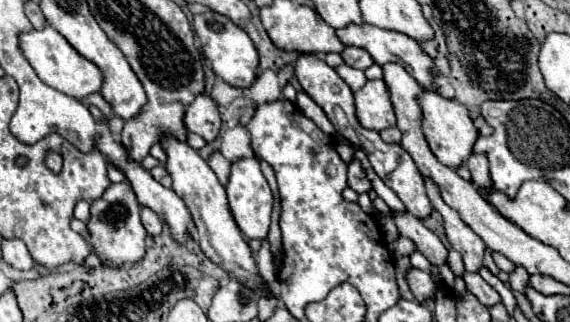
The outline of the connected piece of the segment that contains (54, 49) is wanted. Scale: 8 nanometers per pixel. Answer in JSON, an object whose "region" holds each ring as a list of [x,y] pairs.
{"region":[[[46,25],[42,31],[32,29],[26,33],[18,33],[18,47],[22,49],[22,55],[28,59],[36,75],[56,91],[74,99],[82,99],[90,93],[100,91],[100,69],[82,55],[76,55],[74,47],[54,27]]]}

